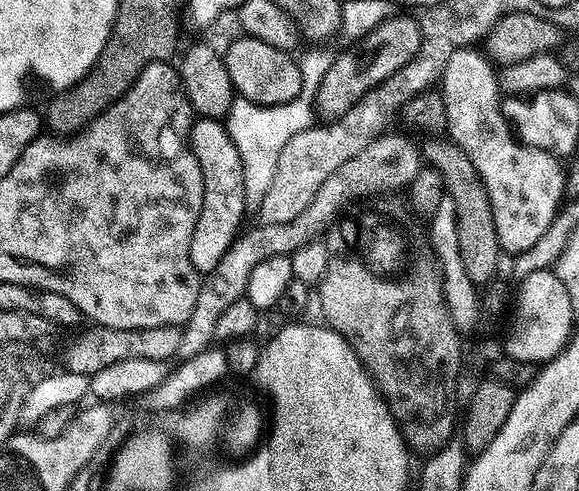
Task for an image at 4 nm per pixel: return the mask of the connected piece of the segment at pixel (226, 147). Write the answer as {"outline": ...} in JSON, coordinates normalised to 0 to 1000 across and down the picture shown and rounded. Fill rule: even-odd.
{"outline":[[[345,238],[332,248],[328,293],[349,340],[352,403],[335,479],[328,487],[328,536],[347,560],[358,560],[383,536],[383,519],[406,495],[425,434],[425,381],[420,377],[418,322],[385,244]]]}

